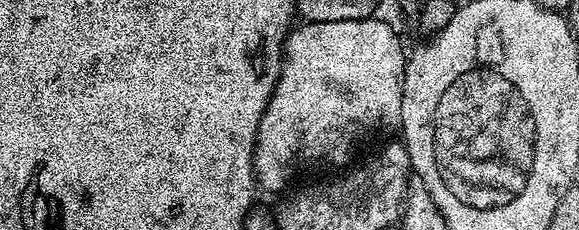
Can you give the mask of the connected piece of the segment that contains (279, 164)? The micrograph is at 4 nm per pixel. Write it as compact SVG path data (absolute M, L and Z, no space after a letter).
M376 18L365 20L342 20L341 22L303 22L292 27L283 42L283 63L279 65L279 80L275 83L273 94L269 98L269 106L265 106L265 114L261 118L261 126L257 130L257 140L254 152L254 172L256 183L271 192L277 192L285 187L287 182L303 167L313 164L341 164L349 156L355 142L366 132L375 127L387 132L399 128L401 122L401 94L403 93L403 69L407 67L407 56L403 52L403 44L399 41L400 33L390 28L385 22Z

